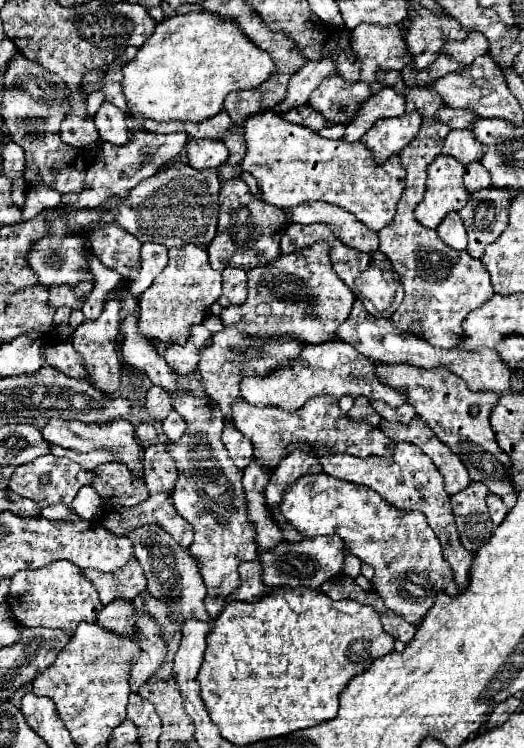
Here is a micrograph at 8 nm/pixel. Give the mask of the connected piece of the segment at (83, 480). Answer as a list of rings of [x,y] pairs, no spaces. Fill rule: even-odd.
[[[42,455],[26,465],[20,465],[14,469],[12,477],[10,477],[10,489],[14,493],[18,493],[20,497],[28,497],[28,499],[36,499],[42,507],[46,505],[54,505],[54,503],[64,503],[70,505],[76,497],[76,493],[80,491],[80,487],[90,485],[94,481],[94,473],[88,469],[82,469],[78,463],[70,461],[70,459],[60,459],[54,455]]]

